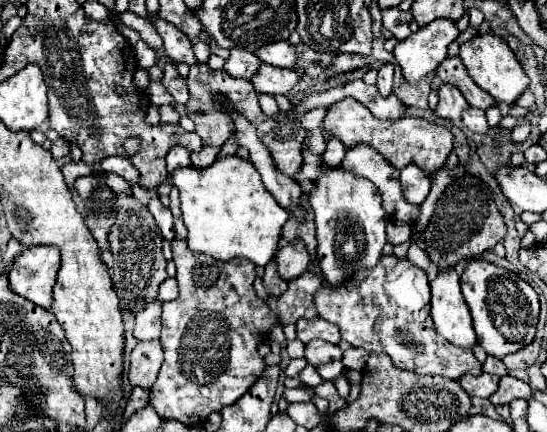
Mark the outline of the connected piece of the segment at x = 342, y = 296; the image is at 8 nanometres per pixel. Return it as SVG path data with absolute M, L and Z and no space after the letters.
M381 256L373 270L361 270L349 284L339 288L323 286L315 296L317 312L323 320L333 322L341 330L341 338L355 348L367 352L389 354L393 364L415 374L439 374L457 380L463 374L479 376L481 362L469 348L455 348L439 336L429 316L429 280L423 270L407 258Z

